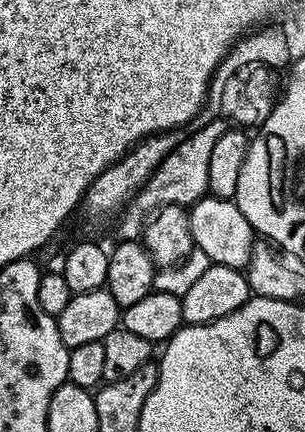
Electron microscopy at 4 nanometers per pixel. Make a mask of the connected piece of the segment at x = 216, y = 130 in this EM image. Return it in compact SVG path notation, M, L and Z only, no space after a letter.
M215 119L207 122L202 128L196 129L181 145L175 146L166 158L142 185L135 198L127 206L129 213L125 216L125 221L121 224L121 236L126 240L140 241L142 239L145 226L153 219L153 215L160 208L167 206L192 206L196 200L209 192L208 170L210 169L211 150L215 147L215 142L223 137L227 129L224 119Z

